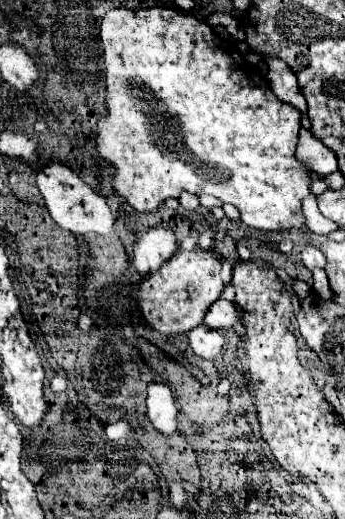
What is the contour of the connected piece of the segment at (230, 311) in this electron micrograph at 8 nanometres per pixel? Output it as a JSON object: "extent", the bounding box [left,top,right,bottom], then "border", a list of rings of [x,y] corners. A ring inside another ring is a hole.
{"extent":[203,301,239,329],"border":[[[215,301],[209,307],[203,325],[207,325],[209,329],[221,329],[221,327],[233,327],[237,321],[239,321],[239,311],[229,301]]]}

